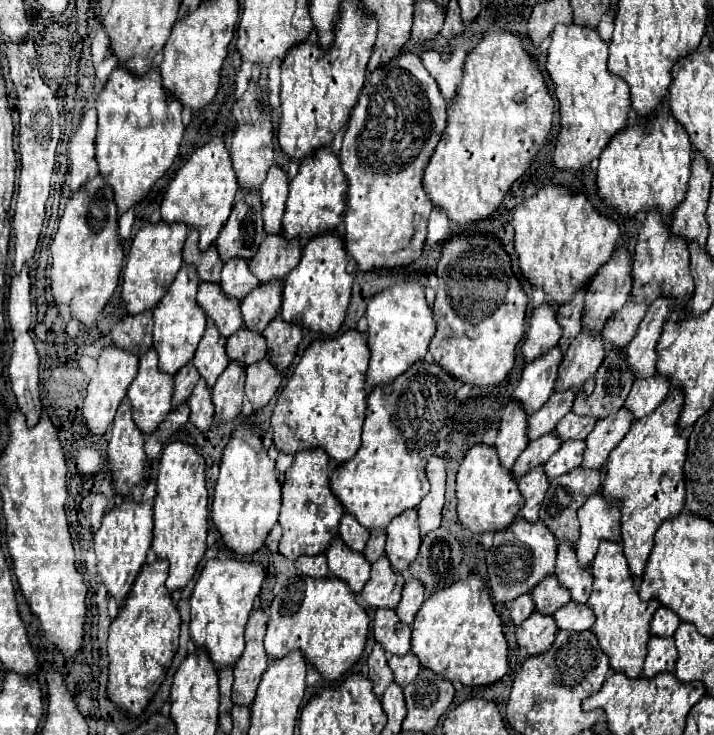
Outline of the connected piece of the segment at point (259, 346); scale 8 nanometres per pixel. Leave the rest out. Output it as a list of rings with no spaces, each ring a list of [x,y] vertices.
[[[243,326],[233,336],[227,338],[227,354],[229,360],[253,364],[267,356],[267,344],[265,336],[261,332],[251,332],[251,328]]]

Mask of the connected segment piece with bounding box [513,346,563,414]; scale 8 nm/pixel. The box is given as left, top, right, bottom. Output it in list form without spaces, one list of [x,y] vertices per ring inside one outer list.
[[[555,346],[553,350],[545,352],[543,356],[525,366],[521,382],[513,392],[513,398],[523,402],[527,414],[537,412],[553,394],[561,360],[563,352],[559,350],[559,346]]]

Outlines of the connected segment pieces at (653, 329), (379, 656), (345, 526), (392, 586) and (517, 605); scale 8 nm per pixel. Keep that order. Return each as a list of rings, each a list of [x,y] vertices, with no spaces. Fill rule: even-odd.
[[[659,296],[651,302],[645,318],[639,324],[635,338],[629,342],[629,364],[637,378],[653,376],[657,366],[657,342],[663,332],[663,324],[671,312],[673,300],[669,296]]]
[[[381,644],[373,646],[373,652],[371,652],[367,664],[369,664],[369,678],[373,680],[373,690],[375,690],[377,698],[381,698],[385,688],[393,682],[393,672],[387,666],[387,652]]]
[[[345,512],[341,518],[341,528],[339,528],[339,536],[345,540],[345,544],[349,548],[353,548],[355,552],[363,552],[367,540],[369,540],[369,530],[363,528],[353,514]]]
[[[381,556],[371,566],[371,578],[363,588],[363,596],[367,606],[371,608],[395,608],[401,600],[403,588],[403,574],[393,572],[391,562],[387,556]]]
[[[531,592],[517,596],[511,602],[511,618],[513,618],[513,624],[519,626],[533,610],[535,610],[535,604],[533,604],[533,598],[531,598]]]

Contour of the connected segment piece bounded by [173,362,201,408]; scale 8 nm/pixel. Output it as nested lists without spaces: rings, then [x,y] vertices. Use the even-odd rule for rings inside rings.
[[[185,364],[177,374],[175,374],[175,394],[173,394],[173,408],[177,408],[179,404],[187,402],[187,398],[191,396],[197,380],[201,376],[197,374],[197,368],[193,368],[193,364]]]

